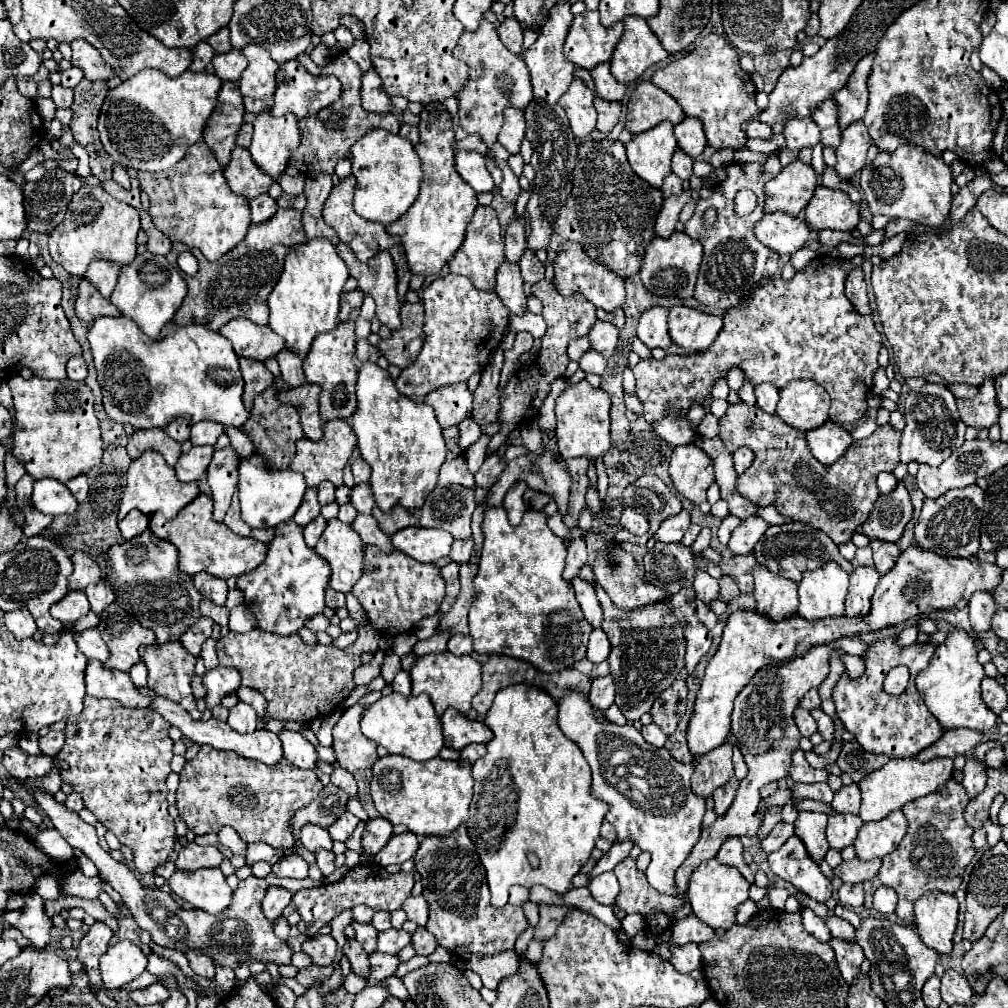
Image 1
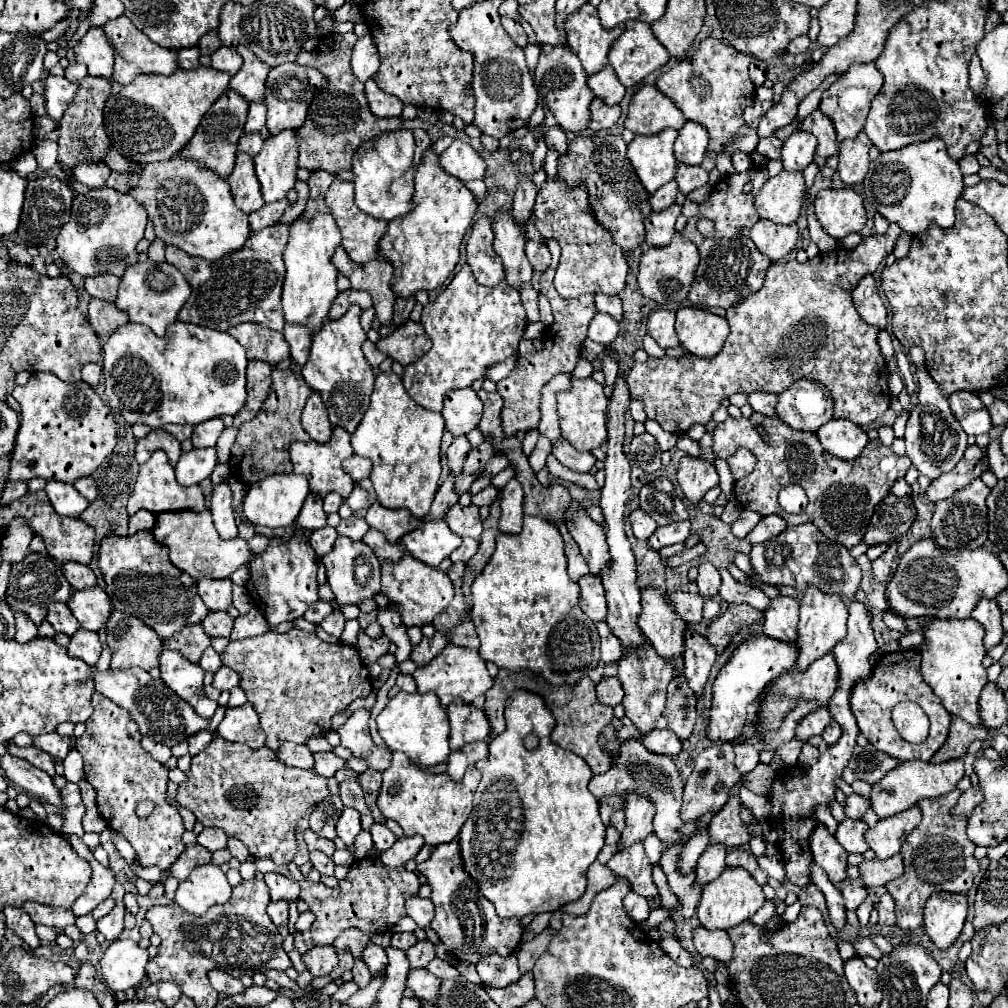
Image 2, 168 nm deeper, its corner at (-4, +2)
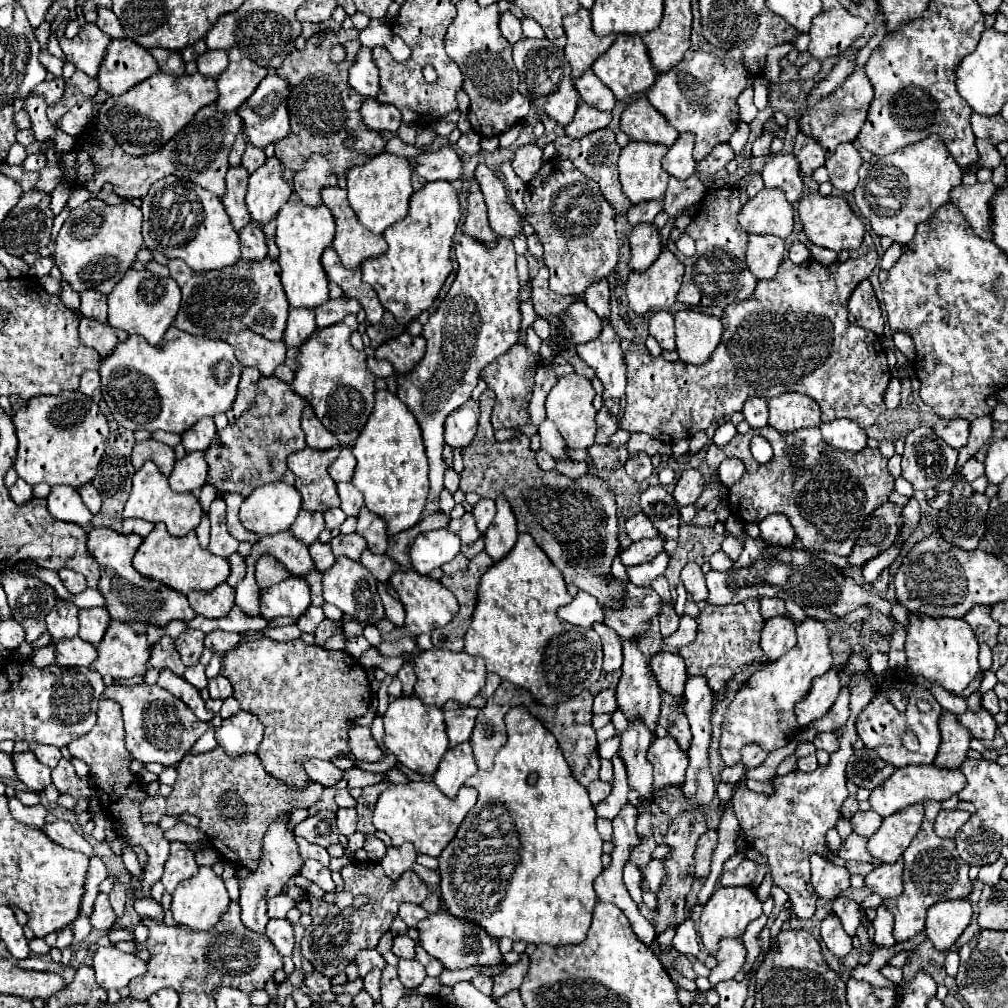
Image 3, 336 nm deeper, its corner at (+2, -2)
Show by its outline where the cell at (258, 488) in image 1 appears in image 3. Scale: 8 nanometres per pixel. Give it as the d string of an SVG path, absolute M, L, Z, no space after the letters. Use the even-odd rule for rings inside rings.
M266 483L254 489L240 507L242 525L264 537L276 535L296 521L300 511L298 489L286 483Z

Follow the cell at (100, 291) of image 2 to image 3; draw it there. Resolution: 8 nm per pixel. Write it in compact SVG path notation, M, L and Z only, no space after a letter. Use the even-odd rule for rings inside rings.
M86 291L80 297L82 297L82 317L94 319L98 323L106 321L106 313L108 313L106 295L96 293L96 291Z

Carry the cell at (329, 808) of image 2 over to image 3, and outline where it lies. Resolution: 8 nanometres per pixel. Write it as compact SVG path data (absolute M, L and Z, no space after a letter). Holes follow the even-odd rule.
M320 811L316 815L310 815L308 819L296 825L294 833L320 847L338 843L338 837L340 837L336 827L336 815L332 811Z

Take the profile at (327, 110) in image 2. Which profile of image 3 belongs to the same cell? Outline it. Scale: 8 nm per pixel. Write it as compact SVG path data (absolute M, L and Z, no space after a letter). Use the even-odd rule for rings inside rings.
M358 29L348 31L322 31L316 33L306 41L306 47L302 51L292 51L290 57L278 67L274 73L288 81L290 97L288 97L288 109L290 109L290 133L274 143L276 157L282 161L286 169L300 171L304 167L304 161L312 155L324 155L332 163L334 171L338 175L346 173L354 159L360 153L366 155L380 155L386 141L380 137L378 131L372 131L364 125L360 115L360 105L364 103L364 97L354 91L354 87L348 83L348 71L354 63L354 57L358 53L360 39ZM332 45L344 45L346 47L346 59L342 63L330 61L330 47Z

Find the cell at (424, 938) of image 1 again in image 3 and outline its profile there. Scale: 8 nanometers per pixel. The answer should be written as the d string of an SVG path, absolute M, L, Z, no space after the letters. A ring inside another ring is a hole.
M400 959L398 975L400 975L400 981L404 983L406 989L416 989L424 981L426 971L424 971L424 967L416 959L412 959L412 961Z

